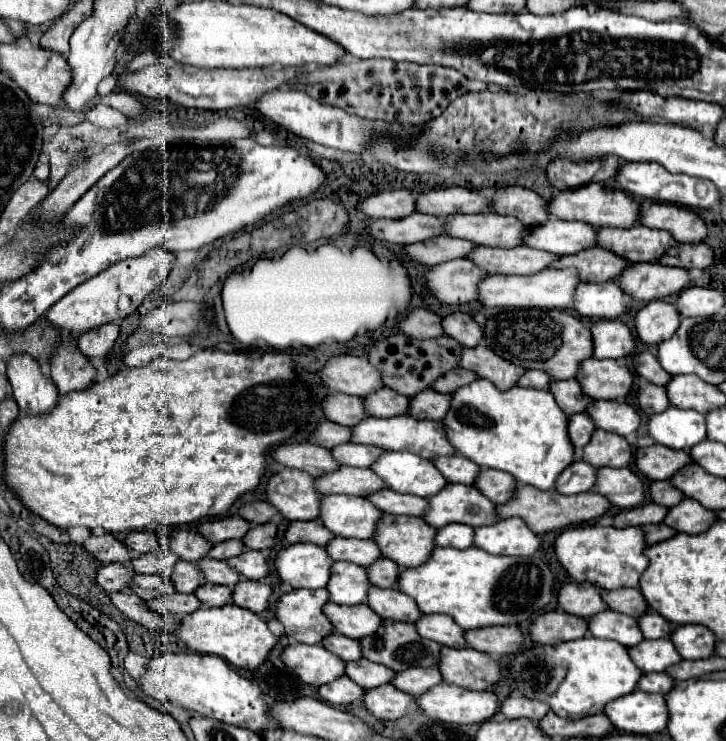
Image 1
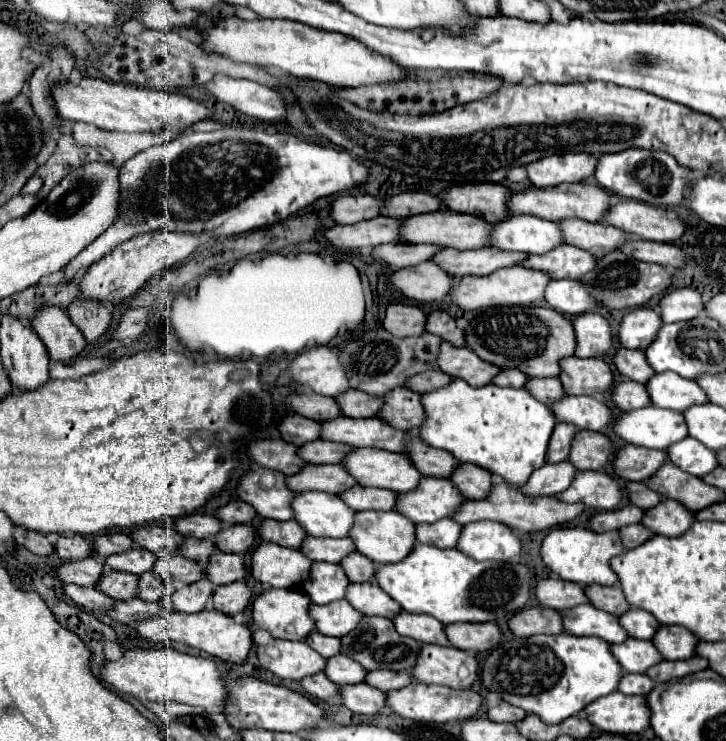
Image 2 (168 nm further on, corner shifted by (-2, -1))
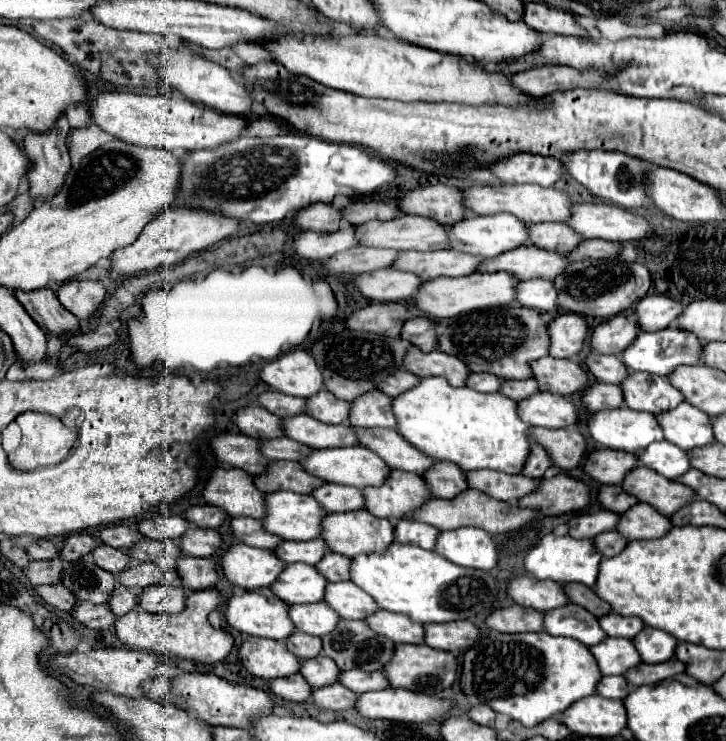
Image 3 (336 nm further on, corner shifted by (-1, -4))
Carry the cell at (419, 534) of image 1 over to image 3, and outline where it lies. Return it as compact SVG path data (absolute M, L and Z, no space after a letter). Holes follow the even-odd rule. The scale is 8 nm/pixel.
M366 510L352 514L326 514L322 518L320 538L332 552L354 558L358 554L382 552L394 540L394 526L390 520L374 518Z

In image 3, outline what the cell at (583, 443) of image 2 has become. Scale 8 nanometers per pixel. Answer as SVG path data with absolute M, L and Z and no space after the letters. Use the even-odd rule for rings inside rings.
M536 428L530 430L530 438L534 444L540 444L548 452L552 464L562 470L578 466L586 456L584 436L576 428L562 428L562 430Z

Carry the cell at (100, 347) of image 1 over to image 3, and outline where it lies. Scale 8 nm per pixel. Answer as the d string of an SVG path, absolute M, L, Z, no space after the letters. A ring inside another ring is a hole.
M70 280L60 284L56 296L66 310L76 318L86 320L100 308L106 288L100 280Z

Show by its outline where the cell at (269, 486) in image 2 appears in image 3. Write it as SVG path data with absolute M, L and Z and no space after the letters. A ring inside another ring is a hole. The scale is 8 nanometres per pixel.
M216 468L202 488L206 504L224 510L228 516L248 516L260 520L266 512L264 494L252 482L252 476L238 468Z

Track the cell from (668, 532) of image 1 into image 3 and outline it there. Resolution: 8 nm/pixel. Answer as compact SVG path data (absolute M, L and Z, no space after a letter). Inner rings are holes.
M616 530L602 532L602 534L598 534L598 536L594 538L594 546L596 546L596 550L598 550L604 558L612 558L612 556L620 554L626 544L628 544L628 540L622 538Z

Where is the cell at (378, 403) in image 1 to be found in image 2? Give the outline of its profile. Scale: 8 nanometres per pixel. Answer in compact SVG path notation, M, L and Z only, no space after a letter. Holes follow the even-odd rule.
M359 389L347 391L347 395L335 399L339 399L339 405L343 407L343 415L347 417L375 417L383 409L383 397L367 395L365 391Z

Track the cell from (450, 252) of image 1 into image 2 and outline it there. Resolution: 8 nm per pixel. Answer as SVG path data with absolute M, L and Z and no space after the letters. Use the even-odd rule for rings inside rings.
M387 243L387 245L375 247L373 257L393 265L395 269L405 269L405 267L413 267L413 265L433 259L441 249L443 247L437 247L437 245L415 245L415 243L395 243L393 245L393 243Z

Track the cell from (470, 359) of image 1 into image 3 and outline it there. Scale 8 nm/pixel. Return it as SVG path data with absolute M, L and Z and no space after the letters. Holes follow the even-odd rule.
M408 348L402 366L420 378L444 376L450 386L464 386L466 376L470 374L464 362L458 362L458 358L450 354L442 354L440 350L420 352L418 348Z

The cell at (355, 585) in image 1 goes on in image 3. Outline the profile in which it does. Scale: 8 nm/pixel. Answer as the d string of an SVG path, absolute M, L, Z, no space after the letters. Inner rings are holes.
M288 564L274 580L270 590L274 590L274 594L286 604L310 604L322 600L326 584L326 578L322 578L314 566Z

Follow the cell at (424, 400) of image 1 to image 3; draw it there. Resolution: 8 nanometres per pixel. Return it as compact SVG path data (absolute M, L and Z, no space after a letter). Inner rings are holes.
M380 390L362 394L352 402L348 422L352 426L364 426L364 428L372 428L372 426L394 428L396 422L394 422L392 410L390 410L390 402L392 402L392 398L382 394Z

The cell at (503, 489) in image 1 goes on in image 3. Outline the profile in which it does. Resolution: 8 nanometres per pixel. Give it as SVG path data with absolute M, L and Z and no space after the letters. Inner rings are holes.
M434 462L422 474L422 478L434 498L454 498L468 488L464 472L458 470L458 466L452 462Z

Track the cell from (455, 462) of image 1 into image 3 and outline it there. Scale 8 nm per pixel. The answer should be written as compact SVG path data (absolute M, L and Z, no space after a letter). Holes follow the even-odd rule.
M354 428L354 432L358 444L378 454L388 464L388 468L422 476L434 464L432 458L426 458L426 454L414 450L414 446L400 438L392 428Z

